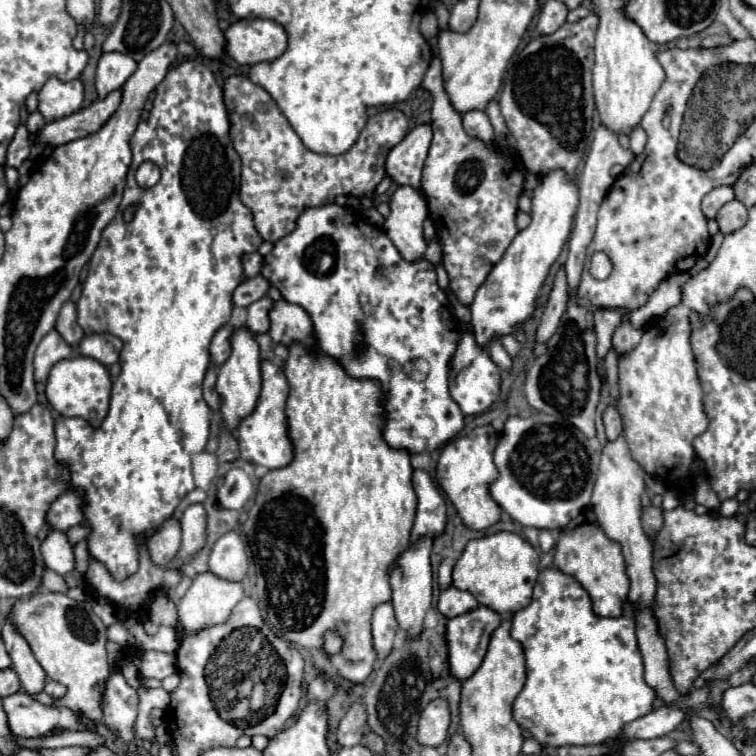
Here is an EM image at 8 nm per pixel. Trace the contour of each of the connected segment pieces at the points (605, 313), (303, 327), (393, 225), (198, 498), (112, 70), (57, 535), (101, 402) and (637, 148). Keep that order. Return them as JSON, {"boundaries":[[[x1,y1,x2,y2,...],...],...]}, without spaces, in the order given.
{"boundaries":[[[599,308,595,312,595,332,597,332,597,356,603,360,611,346,611,336,617,324,621,322,621,310,611,310,611,308]],[[287,300,273,302,273,308,269,312,271,320,271,338,273,342,281,342,285,346,293,342,301,342,305,346,313,346,313,324,309,314]],[[401,186,391,198,391,214,385,220,385,232,407,262,419,262,425,256,427,240,423,234,423,220,427,218,427,204,417,190]],[[201,488,191,490,191,492,189,492,181,502,179,502,179,506,175,508,175,514,173,514,173,516,175,516,175,518,179,518,187,506,191,506,191,504,201,504,205,498,207,498,207,494,205,494]],[[105,52,99,58,97,64,97,76,95,76,95,86,99,92,99,98,105,98,109,92,119,90,125,80,135,72,137,62,123,54,123,52]],[[53,530,43,540,41,552,43,552,47,568,51,568,51,570,55,570,59,574,67,574,67,572,73,572,77,568,73,544,69,542,67,534,61,532,61,530]],[[75,356,71,360,59,360,49,372,49,384,47,384,45,396,49,398,51,408,65,406,65,416,85,418,93,428,99,428,109,410,111,378,107,368,93,358]],[[635,126,635,130,631,130,631,134,629,134,629,148,635,156,643,152,645,142,647,142,645,130,641,126]]]}

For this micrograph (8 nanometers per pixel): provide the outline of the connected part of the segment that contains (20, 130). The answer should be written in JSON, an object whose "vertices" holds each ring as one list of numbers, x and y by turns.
{"vertices":[[20,122,15,132,15,138,7,150,7,166,19,168,29,156,29,132,23,122]]}

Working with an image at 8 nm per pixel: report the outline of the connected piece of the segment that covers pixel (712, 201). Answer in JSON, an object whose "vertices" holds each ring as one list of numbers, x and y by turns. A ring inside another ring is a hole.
{"vertices":[[729,186,713,188,713,190,703,198,703,204,701,204,703,214,705,214,707,218,715,218,715,214,719,212,719,208,721,208,723,204,731,202,731,200,735,200,733,188,729,188]]}

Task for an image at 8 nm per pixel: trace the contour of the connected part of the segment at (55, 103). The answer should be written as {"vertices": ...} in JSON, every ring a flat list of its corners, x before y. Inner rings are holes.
{"vertices":[[49,78,47,84,39,90,39,112,47,122,53,122,77,112,83,106,83,98,85,88,81,78,71,82]]}

